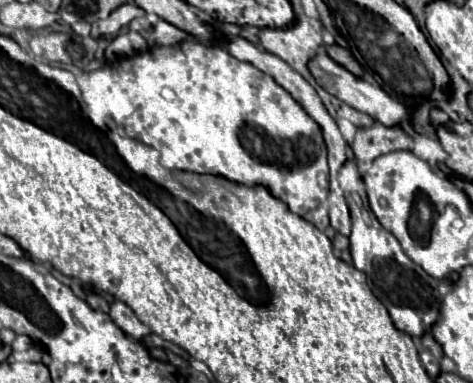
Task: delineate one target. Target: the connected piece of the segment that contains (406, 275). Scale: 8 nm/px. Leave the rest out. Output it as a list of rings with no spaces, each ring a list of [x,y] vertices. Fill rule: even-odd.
[[[348,161],[340,173],[338,173],[338,181],[340,187],[344,189],[346,201],[350,205],[352,211],[352,235],[350,235],[350,253],[352,253],[352,261],[354,267],[362,273],[366,273],[368,277],[368,285],[372,287],[374,295],[384,303],[384,307],[388,309],[388,313],[394,319],[394,325],[412,335],[412,337],[420,337],[422,333],[428,331],[428,327],[422,323],[422,309],[430,307],[430,309],[438,309],[440,307],[440,293],[438,293],[438,281],[432,279],[422,267],[416,267],[414,261],[410,261],[410,257],[406,257],[406,253],[402,251],[400,243],[396,241],[396,237],[386,231],[378,221],[364,221],[364,209],[366,209],[366,191],[364,191],[364,181],[354,165],[354,161]],[[352,193],[358,193],[362,197],[362,205],[358,205],[352,197]]]

